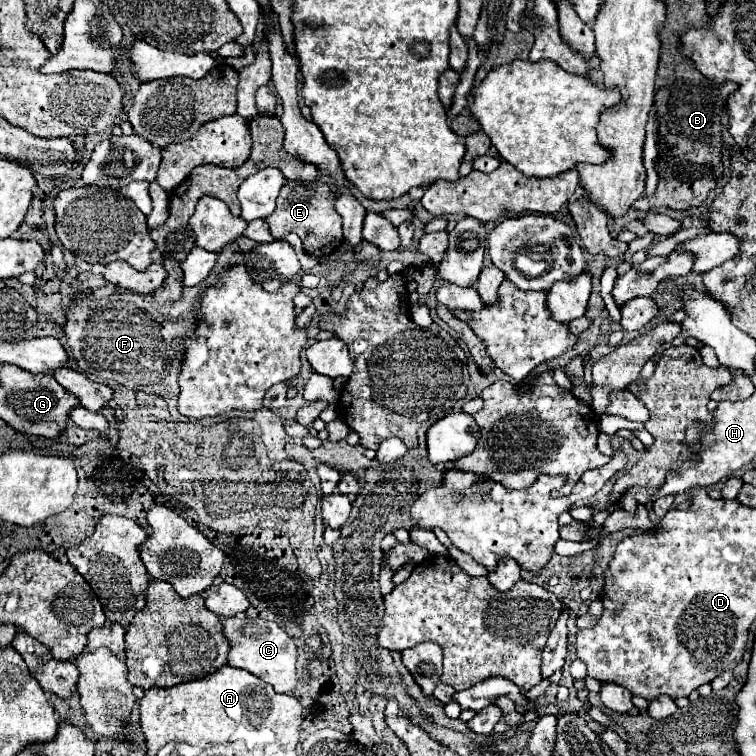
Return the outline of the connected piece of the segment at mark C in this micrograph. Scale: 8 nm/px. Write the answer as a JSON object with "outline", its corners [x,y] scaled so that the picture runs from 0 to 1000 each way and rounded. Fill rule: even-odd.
{"outline":[[[320,816],[294,819],[294,827],[296,827],[296,840],[307,853],[302,866],[302,877],[307,882],[317,882],[336,890],[347,901],[357,903],[368,917],[389,917],[394,906],[392,853],[378,840],[376,832],[370,832],[360,821],[339,821],[339,819],[320,819]]]}

